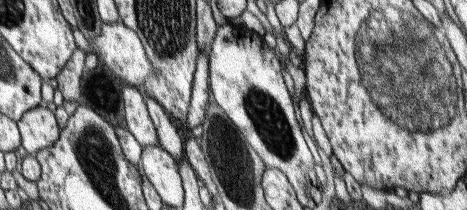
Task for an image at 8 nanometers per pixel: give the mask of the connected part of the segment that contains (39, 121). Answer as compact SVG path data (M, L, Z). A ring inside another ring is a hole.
M34 107L32 111L26 111L18 123L20 131L20 145L26 149L26 155L32 155L36 151L42 151L44 147L50 147L52 143L58 143L58 127L52 115L52 107Z

